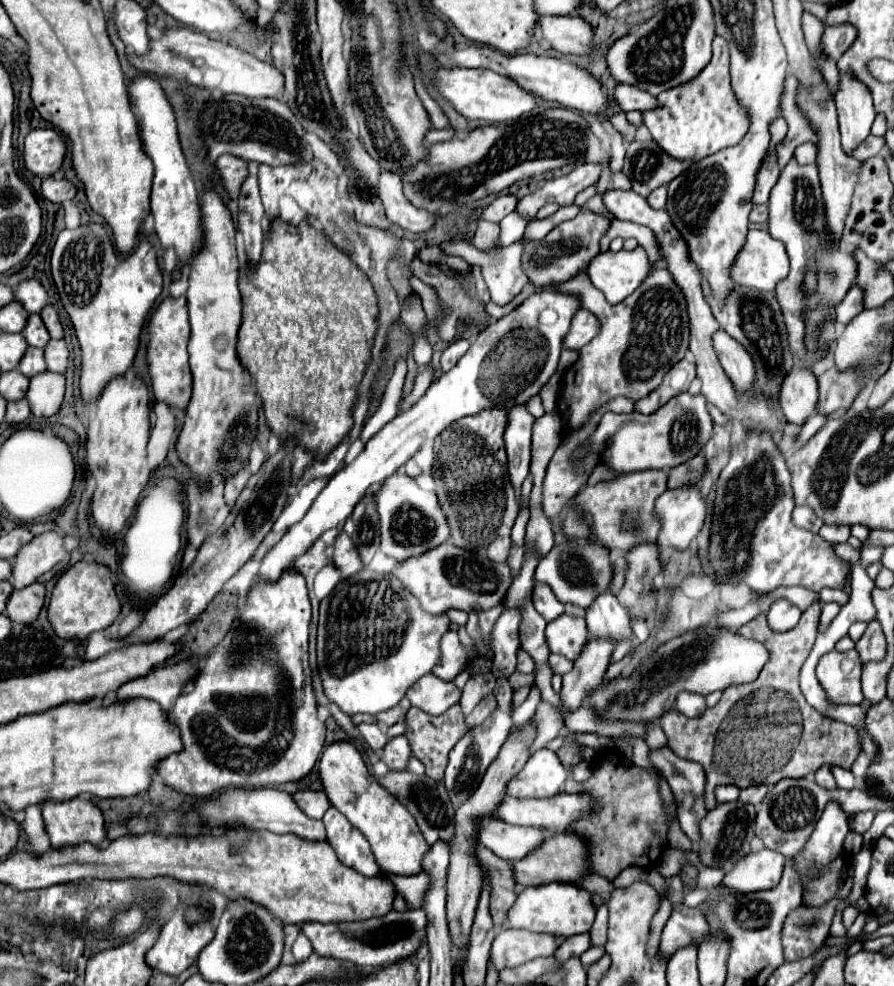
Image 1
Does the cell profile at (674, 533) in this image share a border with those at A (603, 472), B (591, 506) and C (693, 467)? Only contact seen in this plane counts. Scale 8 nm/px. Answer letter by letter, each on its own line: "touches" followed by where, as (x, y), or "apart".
A: apart
B: touches (657, 517)
C: touches (682, 485)

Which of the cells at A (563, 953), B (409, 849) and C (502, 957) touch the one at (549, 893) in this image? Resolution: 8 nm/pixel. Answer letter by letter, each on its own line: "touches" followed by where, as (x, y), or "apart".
A: touches (575, 934)
B: apart
C: touches (533, 931)

